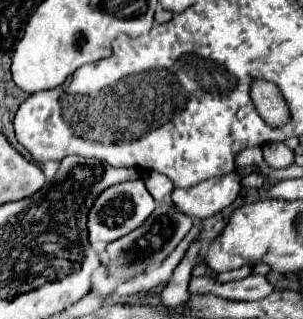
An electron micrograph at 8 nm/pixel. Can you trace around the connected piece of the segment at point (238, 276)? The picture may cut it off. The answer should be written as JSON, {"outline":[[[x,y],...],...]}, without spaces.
{"outline":[[[243,266],[239,269],[231,270],[224,273],[219,273],[214,276],[214,278],[220,283],[226,283],[230,281],[241,280],[252,273],[252,266]]]}

